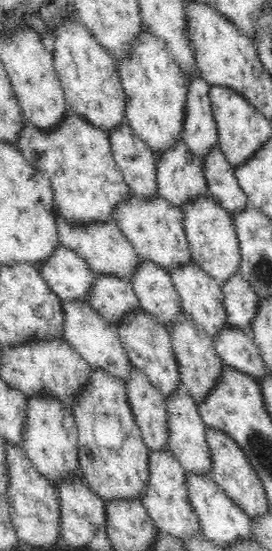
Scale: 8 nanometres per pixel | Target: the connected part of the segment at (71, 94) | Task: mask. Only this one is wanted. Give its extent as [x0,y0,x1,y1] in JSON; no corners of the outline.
[51,19,127,133]

